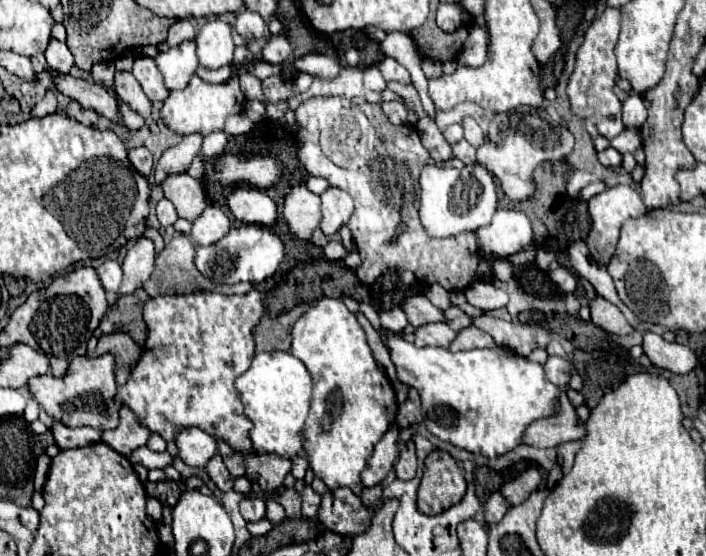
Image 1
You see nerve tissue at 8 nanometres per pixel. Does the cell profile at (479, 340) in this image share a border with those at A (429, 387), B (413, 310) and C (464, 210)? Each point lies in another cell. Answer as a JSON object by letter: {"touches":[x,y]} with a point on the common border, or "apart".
{"A":{"touches":[470,349]},"B":"apart","C":"apart"}

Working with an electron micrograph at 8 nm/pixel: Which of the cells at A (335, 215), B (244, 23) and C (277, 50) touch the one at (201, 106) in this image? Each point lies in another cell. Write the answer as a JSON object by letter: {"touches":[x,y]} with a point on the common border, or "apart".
{"A":"apart","B":"apart","C":"apart"}

